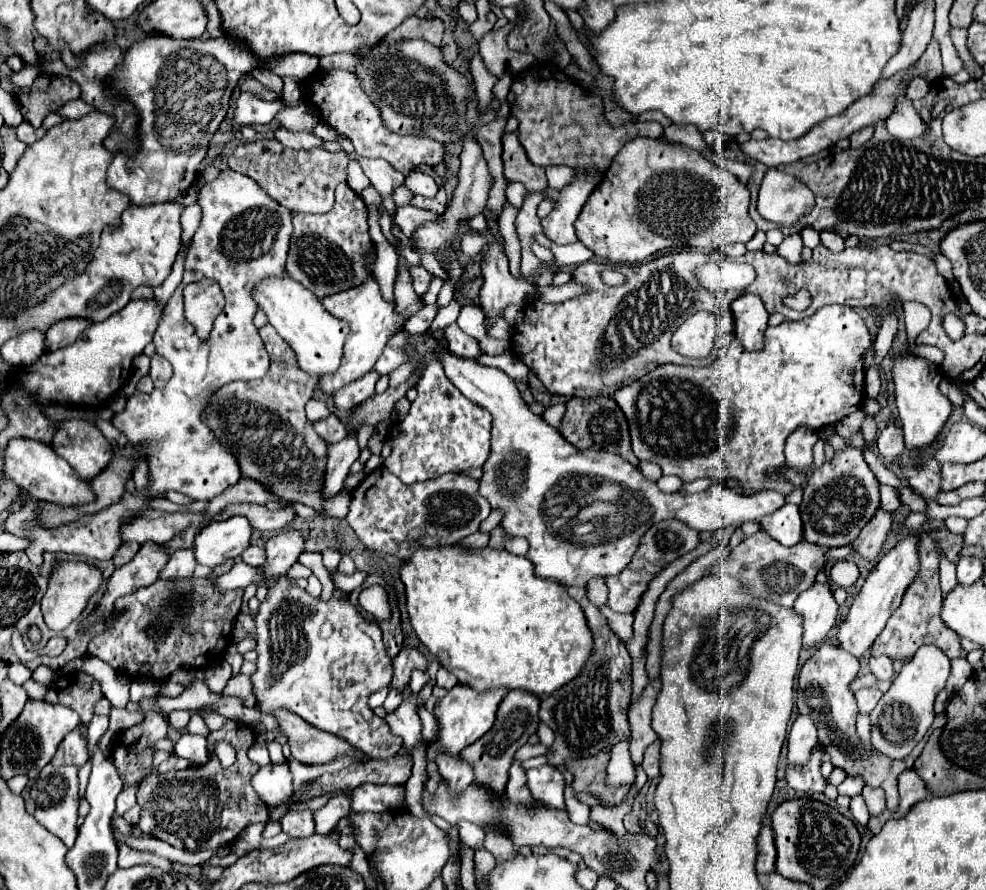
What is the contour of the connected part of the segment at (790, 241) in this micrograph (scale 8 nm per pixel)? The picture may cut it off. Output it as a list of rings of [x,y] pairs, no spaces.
[[[799,234],[785,236],[783,244],[781,244],[777,250],[779,250],[779,254],[781,254],[789,264],[797,264],[797,262],[801,262],[801,250],[803,250],[801,236],[799,236]]]

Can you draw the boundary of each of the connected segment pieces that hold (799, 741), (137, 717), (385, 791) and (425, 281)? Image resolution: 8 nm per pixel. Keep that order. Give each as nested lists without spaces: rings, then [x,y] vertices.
[[[799,716],[787,738],[787,762],[795,766],[807,764],[813,748],[817,746],[817,728],[809,716]]]
[[[111,708],[109,713],[109,730],[114,734],[125,731],[139,723],[145,718],[145,712],[142,710],[131,712],[126,708]]]
[[[361,784],[351,794],[353,812],[383,812],[395,810],[399,802],[405,800],[405,788],[401,786],[377,786],[377,784]]]
[[[411,266],[409,268],[409,274],[411,274],[411,278],[413,278],[413,288],[415,288],[415,292],[419,294],[419,296],[423,296],[425,294],[425,290],[427,290],[427,286],[429,286],[429,280],[431,280],[431,274],[425,270],[425,268],[417,268],[417,266]]]

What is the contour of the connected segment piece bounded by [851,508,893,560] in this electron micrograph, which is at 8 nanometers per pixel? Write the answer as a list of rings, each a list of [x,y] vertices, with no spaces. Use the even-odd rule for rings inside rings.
[[[879,508],[877,514],[875,514],[875,518],[867,524],[867,528],[861,530],[859,538],[855,542],[851,542],[851,546],[863,558],[873,560],[879,554],[881,544],[885,542],[887,534],[891,532],[891,526],[893,526],[893,516],[889,512],[885,512],[883,508]]]

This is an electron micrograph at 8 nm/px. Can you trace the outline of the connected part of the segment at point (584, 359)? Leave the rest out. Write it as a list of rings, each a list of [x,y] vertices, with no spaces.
[[[673,252],[641,266],[615,266],[621,274],[627,276],[627,284],[619,288],[609,288],[601,282],[601,272],[609,268],[609,264],[599,264],[599,262],[579,264],[573,272],[573,280],[577,280],[579,284],[585,284],[589,290],[561,304],[547,304],[541,300],[535,300],[533,304],[529,304],[525,308],[523,322],[513,328],[513,342],[515,346],[521,346],[521,352],[517,354],[517,358],[521,358],[521,362],[525,362],[527,368],[535,372],[535,376],[541,380],[547,392],[569,396],[569,398],[611,396],[625,384],[631,384],[635,378],[641,378],[643,374],[651,372],[653,368],[665,362],[695,364],[697,360],[689,360],[685,356],[679,356],[675,350],[671,350],[671,336],[675,328],[679,328],[679,324],[687,320],[687,316],[699,310],[707,310],[719,316],[719,306],[705,308],[707,290],[697,288],[693,270],[699,264],[705,264],[703,252]]]

